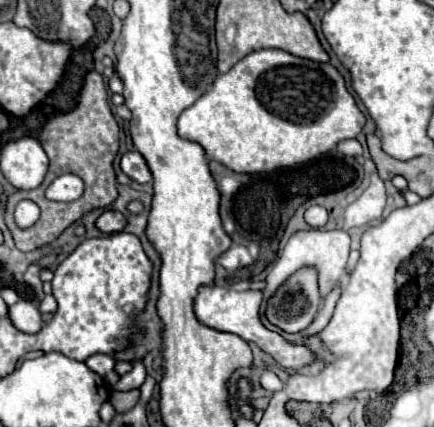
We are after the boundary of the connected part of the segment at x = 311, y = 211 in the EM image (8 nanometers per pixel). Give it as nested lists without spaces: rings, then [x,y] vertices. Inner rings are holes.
[[[309,207],[305,211],[305,221],[311,227],[323,227],[327,223],[327,211],[323,207]]]

